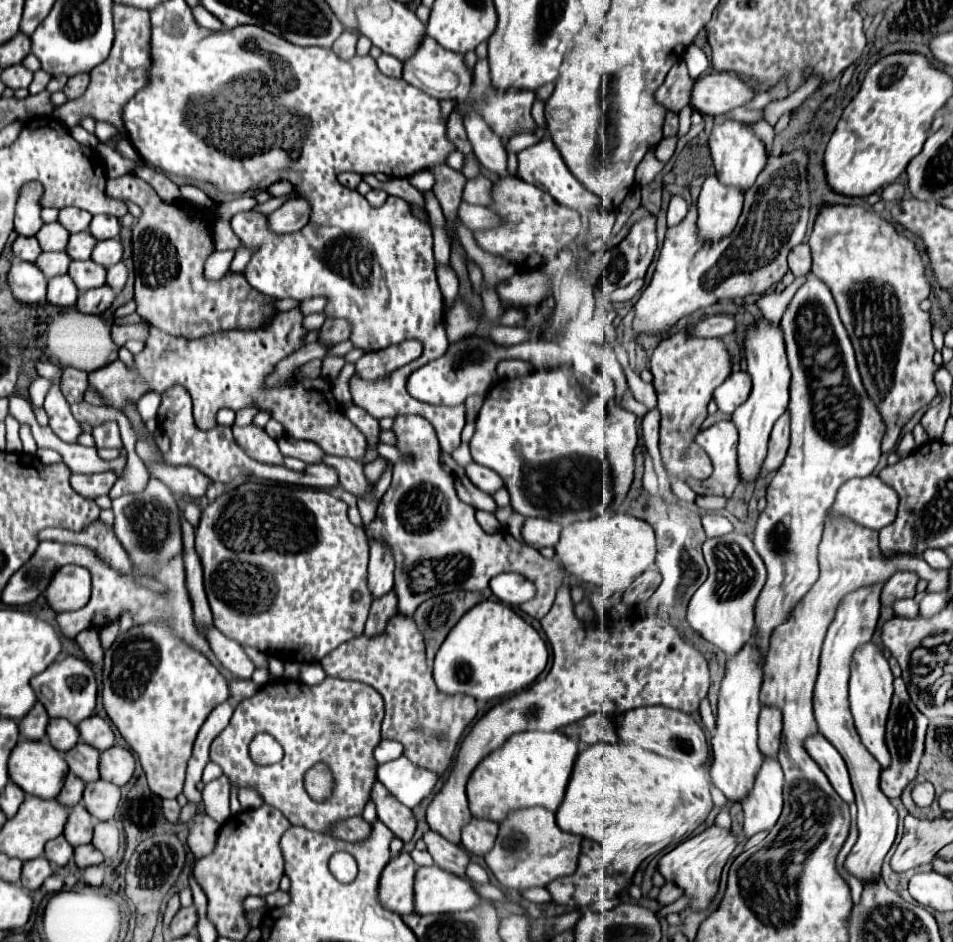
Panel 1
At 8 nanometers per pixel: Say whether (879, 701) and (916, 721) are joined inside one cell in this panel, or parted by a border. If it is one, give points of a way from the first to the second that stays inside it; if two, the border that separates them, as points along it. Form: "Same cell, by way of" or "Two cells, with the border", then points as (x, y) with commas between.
Two cells, with the border (882, 769), (886, 769), (891, 764), (891, 756), (885, 743), (885, 731), (894, 695), (894, 678)

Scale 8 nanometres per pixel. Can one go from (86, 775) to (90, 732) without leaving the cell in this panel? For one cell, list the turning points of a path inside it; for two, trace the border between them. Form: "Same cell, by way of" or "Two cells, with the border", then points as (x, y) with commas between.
Two cells, with the border (80, 740), (83, 743), (87, 743), (87, 745), (91, 745), (91, 747), (94, 747), (95, 749), (97, 749), (97, 751), (101, 752)

